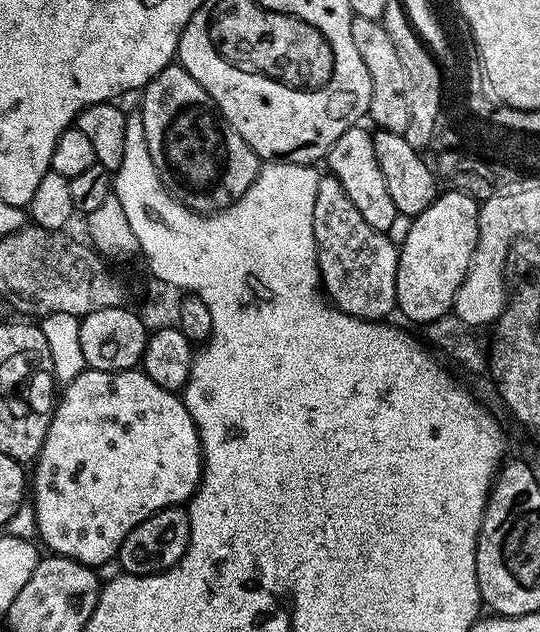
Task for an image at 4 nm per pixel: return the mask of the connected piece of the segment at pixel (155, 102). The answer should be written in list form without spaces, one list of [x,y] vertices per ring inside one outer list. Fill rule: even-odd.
[[[169,65],[162,73],[158,73],[158,77],[149,81],[148,86],[143,88],[143,95],[138,114],[144,130],[144,145],[150,149],[154,169],[158,169],[165,187],[189,209],[201,213],[221,211],[238,202],[246,189],[254,185],[262,160],[225,121],[206,89],[202,89],[202,85],[198,85],[198,81],[194,81],[194,77],[190,77],[184,67]]]

